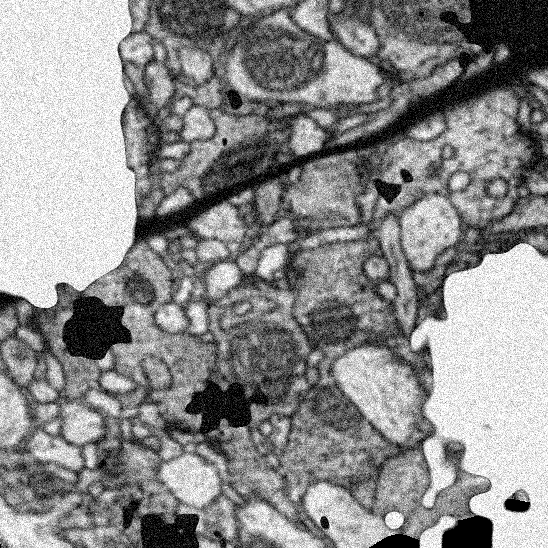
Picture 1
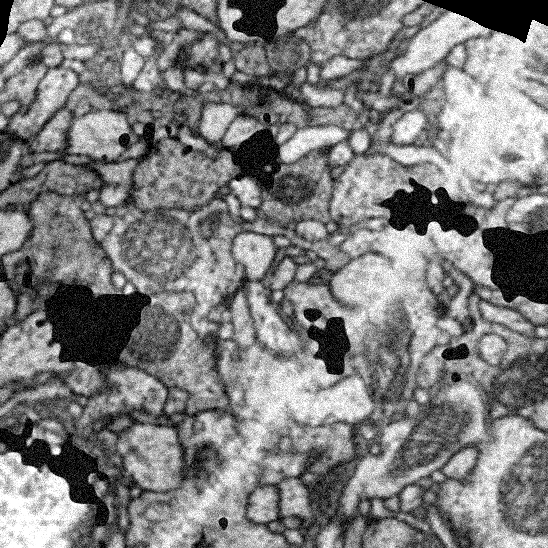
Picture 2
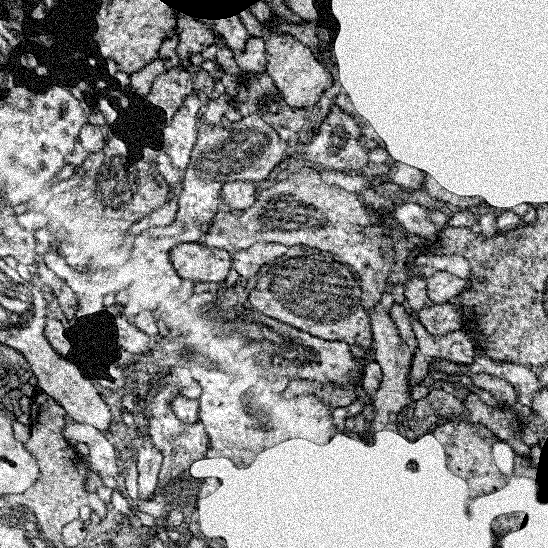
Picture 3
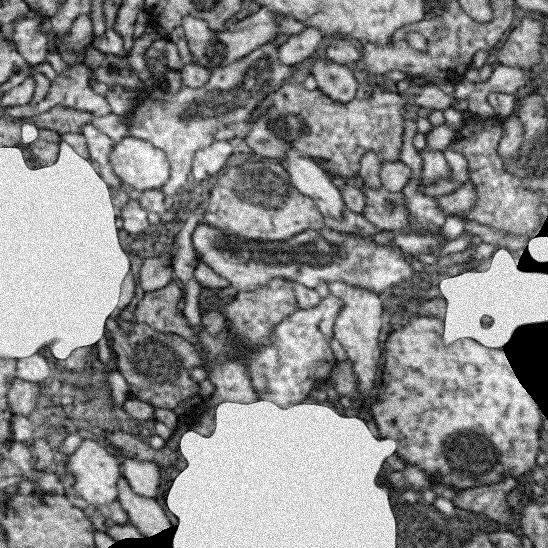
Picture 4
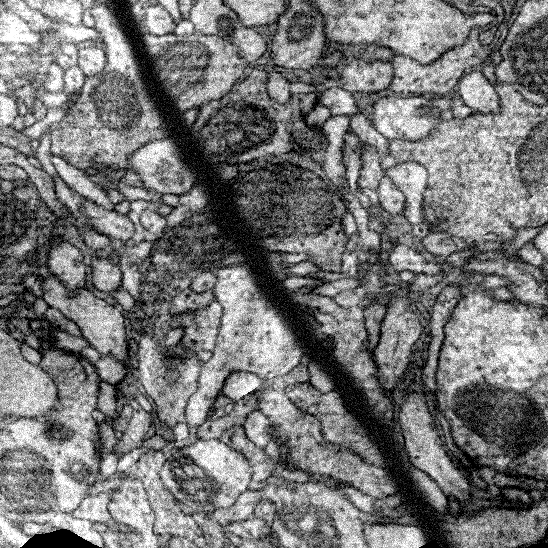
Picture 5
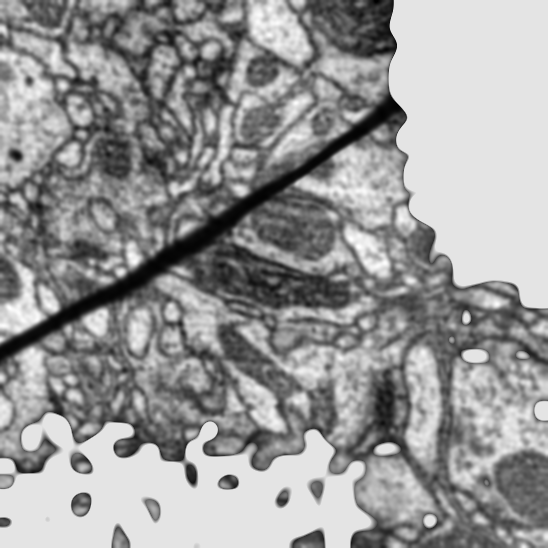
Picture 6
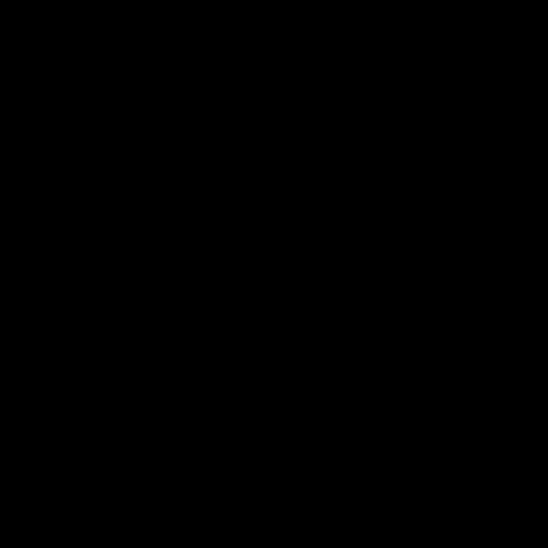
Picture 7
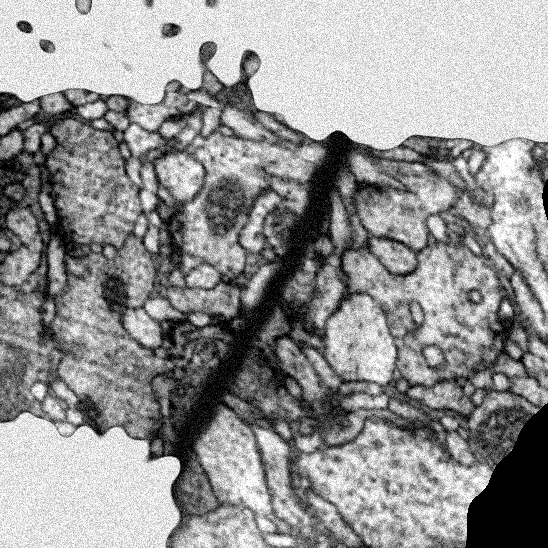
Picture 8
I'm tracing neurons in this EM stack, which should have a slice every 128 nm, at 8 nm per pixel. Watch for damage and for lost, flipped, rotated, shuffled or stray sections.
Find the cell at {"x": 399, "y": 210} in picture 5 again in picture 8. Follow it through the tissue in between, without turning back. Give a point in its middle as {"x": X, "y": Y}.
{"x": 392, "y": 215}

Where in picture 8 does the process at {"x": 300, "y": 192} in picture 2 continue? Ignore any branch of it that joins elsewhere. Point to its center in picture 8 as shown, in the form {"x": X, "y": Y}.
{"x": 110, "y": 375}

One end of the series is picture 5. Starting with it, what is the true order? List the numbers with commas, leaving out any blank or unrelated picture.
5, 3, 6, 4, 2, 1, 8

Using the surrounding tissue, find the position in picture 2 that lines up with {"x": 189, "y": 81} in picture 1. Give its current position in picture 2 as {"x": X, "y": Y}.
{"x": 482, "y": 337}

